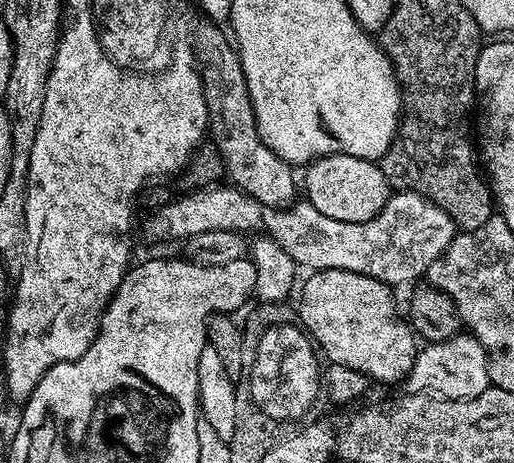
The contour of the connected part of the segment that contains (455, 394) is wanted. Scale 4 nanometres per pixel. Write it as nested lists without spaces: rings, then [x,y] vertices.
[[[465,331],[458,332],[457,336],[449,337],[445,341],[426,344],[418,352],[415,363],[403,382],[405,393],[427,393],[450,401],[477,397],[490,387],[489,364],[485,352],[480,343]]]

